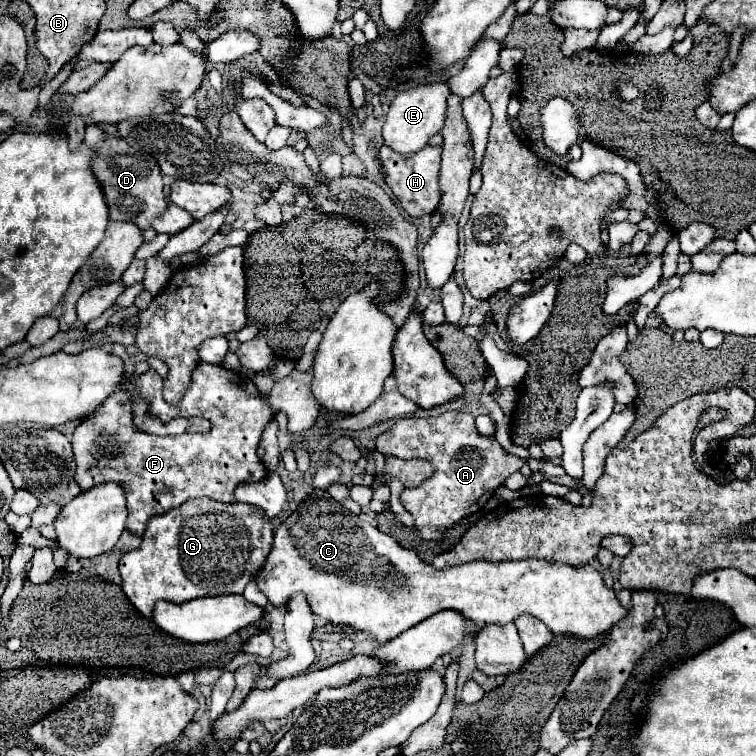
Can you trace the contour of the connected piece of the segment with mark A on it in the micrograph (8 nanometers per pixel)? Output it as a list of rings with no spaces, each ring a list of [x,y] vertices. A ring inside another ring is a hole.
[[[447,411],[437,417],[399,419],[391,429],[377,437],[375,449],[379,453],[399,459],[427,459],[433,465],[433,475],[415,489],[403,489],[401,503],[413,515],[415,531],[427,539],[437,541],[441,535],[457,525],[465,515],[481,511],[495,489],[505,479],[519,471],[519,457],[509,455],[493,437],[483,437],[475,429],[473,415]]]

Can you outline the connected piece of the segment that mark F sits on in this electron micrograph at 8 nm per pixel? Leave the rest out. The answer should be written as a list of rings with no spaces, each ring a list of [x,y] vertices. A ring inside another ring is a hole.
[[[201,363],[191,373],[191,385],[189,389],[185,389],[181,401],[177,405],[169,405],[163,399],[163,379],[159,377],[157,371],[149,369],[147,373],[135,377],[135,387],[147,401],[151,401],[151,413],[155,417],[193,417],[193,415],[203,417],[211,421],[211,431],[205,435],[175,435],[175,437],[157,437],[157,435],[141,433],[133,427],[131,401],[123,393],[115,393],[113,397],[107,399],[107,403],[95,415],[87,417],[87,421],[83,421],[73,433],[73,455],[75,455],[75,465],[77,465],[75,481],[83,491],[91,489],[93,485],[105,483],[105,481],[121,483],[125,489],[127,507],[129,507],[127,529],[139,537],[145,533],[149,517],[163,515],[191,497],[209,497],[209,499],[217,499],[223,503],[235,503],[233,489],[237,485],[257,483],[267,477],[267,469],[257,455],[257,447],[259,447],[261,433],[265,425],[271,421],[271,417],[277,411],[287,413],[291,431],[307,431],[315,423],[321,407],[311,393],[311,381],[313,381],[313,367],[309,371],[293,369],[287,377],[283,377],[273,387],[271,397],[263,397],[253,381],[251,381],[251,393],[249,393],[247,377],[241,377],[239,373],[233,373],[221,365]]]

